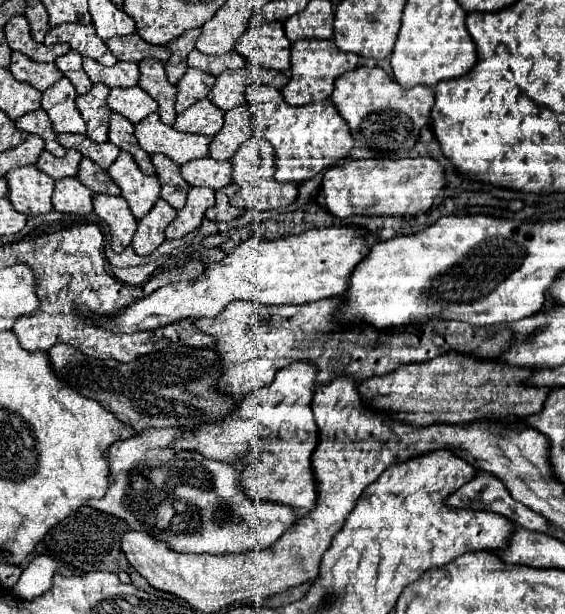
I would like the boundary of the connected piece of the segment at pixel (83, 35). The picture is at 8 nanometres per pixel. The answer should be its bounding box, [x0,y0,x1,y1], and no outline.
[44,23,118,67]

